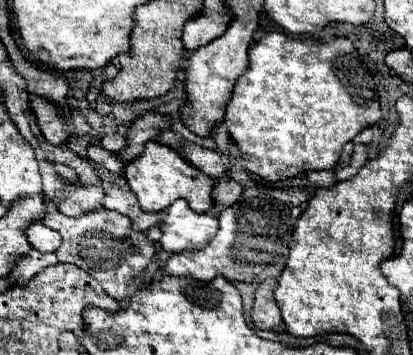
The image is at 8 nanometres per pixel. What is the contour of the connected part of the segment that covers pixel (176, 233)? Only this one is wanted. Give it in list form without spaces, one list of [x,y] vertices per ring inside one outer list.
[[[176,200],[170,208],[162,212],[162,238],[160,246],[166,252],[198,250],[208,244],[210,236],[216,234],[218,220],[210,214],[196,214],[188,208],[186,200]]]

